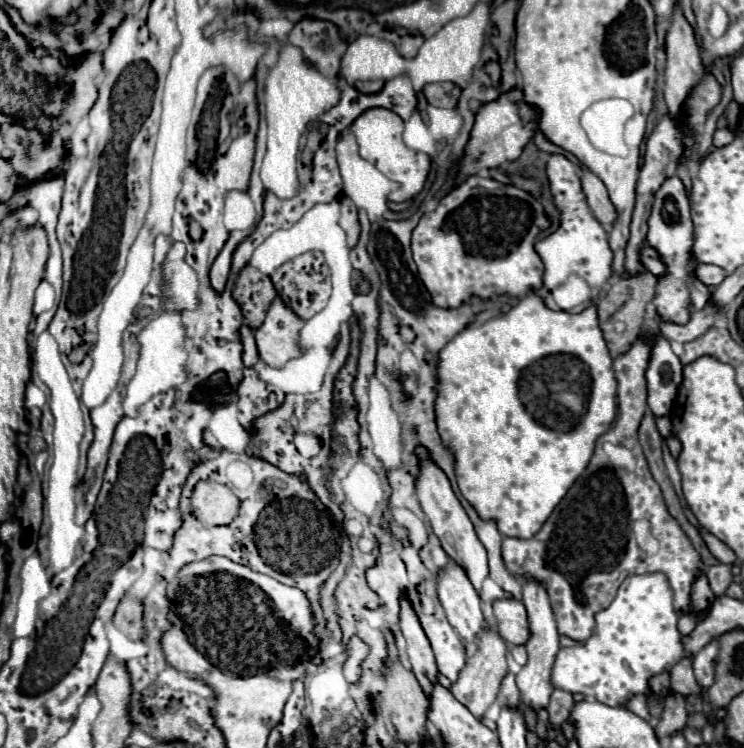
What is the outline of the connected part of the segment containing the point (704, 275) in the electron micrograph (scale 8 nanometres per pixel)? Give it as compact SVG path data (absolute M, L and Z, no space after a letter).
M698 264L696 266L696 278L700 282L704 282L706 286L718 286L726 276L728 274L722 268L714 266L714 264Z

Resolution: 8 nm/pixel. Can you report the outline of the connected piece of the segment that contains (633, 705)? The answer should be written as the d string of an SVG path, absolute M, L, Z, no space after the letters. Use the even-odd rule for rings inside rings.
M636 694L632 698L628 698L628 702L624 704L624 708L628 708L630 712L638 714L640 718L644 718L646 722L652 722L652 714L648 712L648 694Z

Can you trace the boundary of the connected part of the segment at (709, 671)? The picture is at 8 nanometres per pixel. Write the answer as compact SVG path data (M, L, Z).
M710 640L692 660L692 668L694 668L694 676L698 680L698 684L702 688L710 688L714 682L714 658L718 654L718 640Z

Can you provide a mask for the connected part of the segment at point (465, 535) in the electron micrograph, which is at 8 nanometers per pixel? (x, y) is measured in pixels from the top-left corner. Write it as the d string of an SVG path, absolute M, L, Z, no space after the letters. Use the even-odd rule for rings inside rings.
M416 446L414 454L418 456L418 462L420 462L420 474L416 478L416 494L418 494L418 500L420 500L420 506L422 506L424 514L428 516L428 520L432 524L432 530L438 536L444 552L464 568L470 582L480 592L482 580L488 576L486 550L484 550L482 542L476 538L476 532L474 532L474 526L472 526L468 514L464 512L462 504L454 496L454 492L450 488L450 480L446 478L442 468L432 460L430 452L424 446Z

